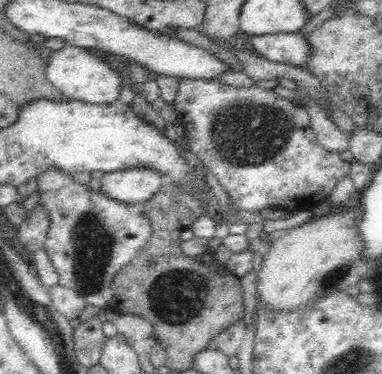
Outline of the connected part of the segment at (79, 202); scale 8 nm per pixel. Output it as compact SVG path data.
M48 168L44 173L40 173L38 177L38 194L40 194L40 203L46 204L46 208L49 209L49 213L51 214L51 227L43 247L46 248L46 252L48 252L48 256L50 256L50 261L52 262L54 269L58 272L60 285L74 289L77 292L77 295L80 295L90 306L95 306L100 309L107 308L113 300L112 280L114 274L124 264L130 262L131 259L141 251L145 241L150 239L152 231L150 222L148 222L145 215L141 215L138 207L127 206L126 204L109 199L102 194L102 191L95 193L89 189L86 182L79 182L74 179L73 176L65 174L59 169Z

